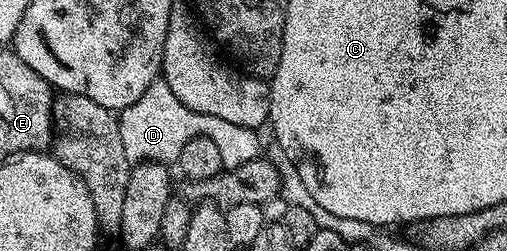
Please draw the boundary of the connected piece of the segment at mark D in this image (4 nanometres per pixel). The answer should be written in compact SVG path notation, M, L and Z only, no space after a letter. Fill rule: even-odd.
M162 78L150 82L150 86L146 86L146 94L142 94L138 102L119 109L118 119L123 149L132 162L155 160L157 164L168 164L179 161L182 146L186 146L186 142L195 136L210 138L210 142L218 146L225 168L237 168L261 155L257 129L234 126L234 122L226 122L214 114L198 114L182 106Z

